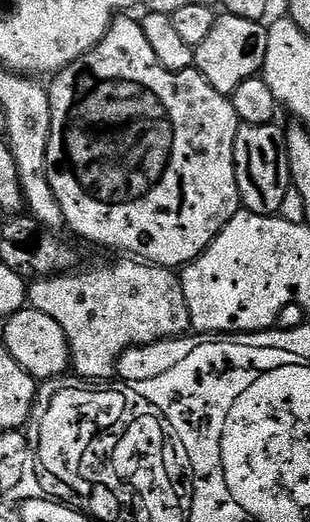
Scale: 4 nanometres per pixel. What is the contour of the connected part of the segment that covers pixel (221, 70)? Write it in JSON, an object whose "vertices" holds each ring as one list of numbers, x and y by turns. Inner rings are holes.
{"vertices":[[221,16,216,25,194,49,194,68,215,93,231,95,243,81,261,72,268,35,265,26,258,21,246,21,241,17]]}

